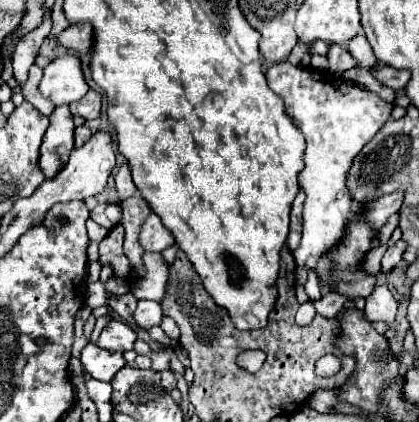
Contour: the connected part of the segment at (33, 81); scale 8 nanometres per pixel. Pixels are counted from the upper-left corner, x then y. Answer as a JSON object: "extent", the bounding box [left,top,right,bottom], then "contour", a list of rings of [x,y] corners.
{"extent":[21,64,53,116],"contour":[[[33,64],[30,68],[28,80],[21,86],[21,93],[23,94],[24,99],[30,102],[42,114],[50,116],[53,109],[49,106],[45,109],[45,99],[48,98],[44,98],[38,89],[42,75],[43,70],[36,64]]]}

